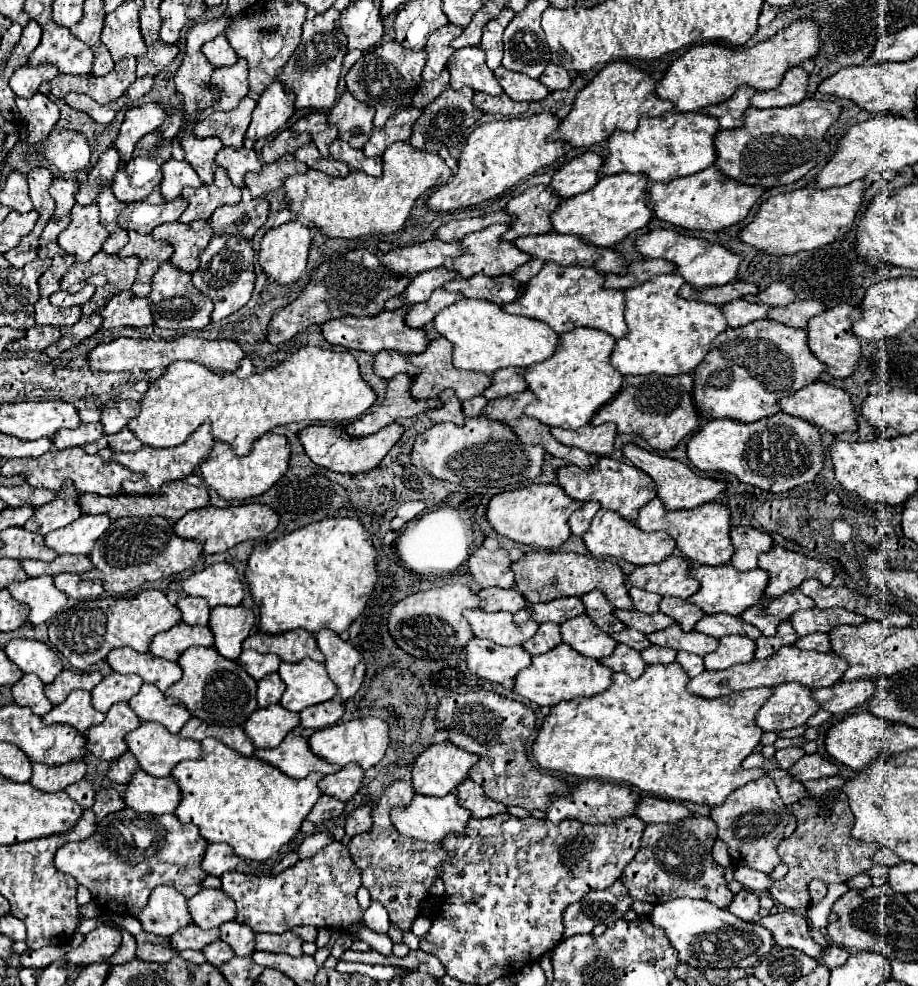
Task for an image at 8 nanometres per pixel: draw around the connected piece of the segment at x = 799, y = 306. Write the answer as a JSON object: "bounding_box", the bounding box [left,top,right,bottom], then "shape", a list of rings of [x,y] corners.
{"bounding_box":[768,300,826,328],"shape":[[[796,300],[792,304],[786,306],[776,306],[770,310],[768,318],[782,322],[786,326],[794,326],[794,328],[806,328],[808,320],[822,314],[826,308],[822,302],[818,300]]]}

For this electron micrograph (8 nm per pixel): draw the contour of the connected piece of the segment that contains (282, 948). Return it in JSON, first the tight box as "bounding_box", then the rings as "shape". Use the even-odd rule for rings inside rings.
{"bounding_box":[256,932,302,956],"shape":[[[292,932],[282,934],[256,934],[256,950],[272,954],[302,956],[302,940]]]}

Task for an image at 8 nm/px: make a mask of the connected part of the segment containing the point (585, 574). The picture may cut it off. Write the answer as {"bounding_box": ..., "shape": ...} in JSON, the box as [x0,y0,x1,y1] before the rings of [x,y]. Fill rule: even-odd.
{"bounding_box":[512,552,632,610],"shape":[[[528,552],[522,560],[512,564],[516,576],[516,588],[528,602],[550,602],[560,596],[584,596],[590,590],[602,590],[614,608],[632,610],[632,600],[626,588],[622,568],[612,558],[592,558],[572,552]]]}

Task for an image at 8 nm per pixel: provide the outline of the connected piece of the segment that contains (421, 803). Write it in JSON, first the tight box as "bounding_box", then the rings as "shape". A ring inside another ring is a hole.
{"bounding_box":[392,794,472,844],"shape":[[[416,794],[410,806],[392,810],[392,824],[402,836],[408,836],[412,840],[432,842],[432,844],[442,844],[444,838],[450,834],[464,834],[470,818],[472,818],[470,810],[458,804],[456,794],[446,794],[442,798],[430,798],[430,796]]]}

